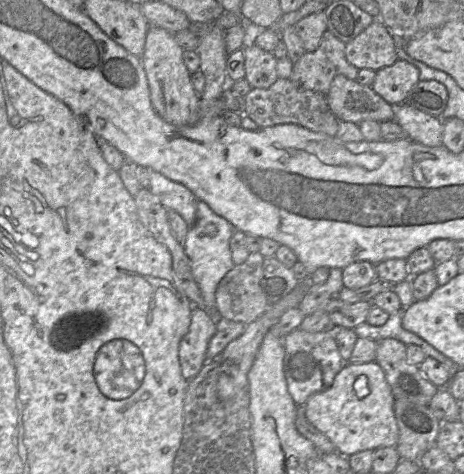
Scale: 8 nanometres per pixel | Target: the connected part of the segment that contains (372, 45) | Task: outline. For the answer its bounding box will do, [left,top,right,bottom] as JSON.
[345,18,398,71]

